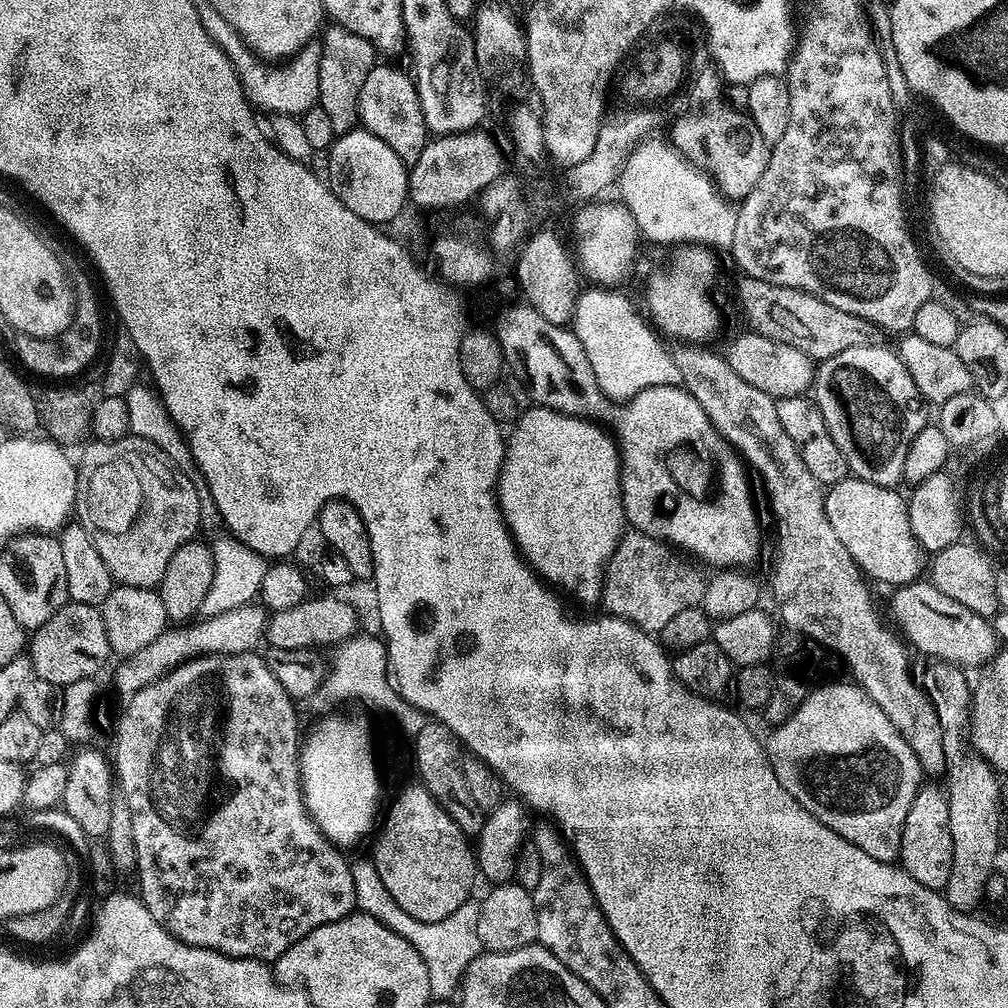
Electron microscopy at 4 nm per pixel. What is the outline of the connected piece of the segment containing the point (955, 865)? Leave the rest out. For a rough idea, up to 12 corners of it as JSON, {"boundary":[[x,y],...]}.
{"boundary":[[963,667],[922,676],[942,722],[952,865],[945,900],[985,903],[1000,852],[1000,780],[970,739]]}

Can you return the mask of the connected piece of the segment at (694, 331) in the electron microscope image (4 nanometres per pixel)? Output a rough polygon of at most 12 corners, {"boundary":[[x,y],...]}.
{"boundary":[[684,250],[648,280],[655,325],[708,342],[720,312],[708,294],[712,260]]}

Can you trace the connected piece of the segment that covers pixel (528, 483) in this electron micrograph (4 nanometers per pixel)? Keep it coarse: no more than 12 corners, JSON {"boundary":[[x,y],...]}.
{"boundary":[[526,407],[500,508],[549,582],[599,601],[626,531],[621,449]]}

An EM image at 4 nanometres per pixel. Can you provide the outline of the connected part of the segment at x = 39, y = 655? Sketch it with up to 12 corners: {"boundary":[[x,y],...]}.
{"boundary":[[67,603],[30,636],[35,679],[93,678],[113,655],[94,604]]}

